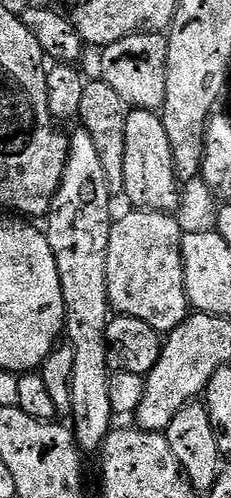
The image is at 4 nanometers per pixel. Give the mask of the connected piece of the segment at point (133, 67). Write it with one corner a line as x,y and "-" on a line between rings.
160,31
132,32
130,36
119,38
119,42
104,45
100,75
130,109
164,109
168,49
169,41

